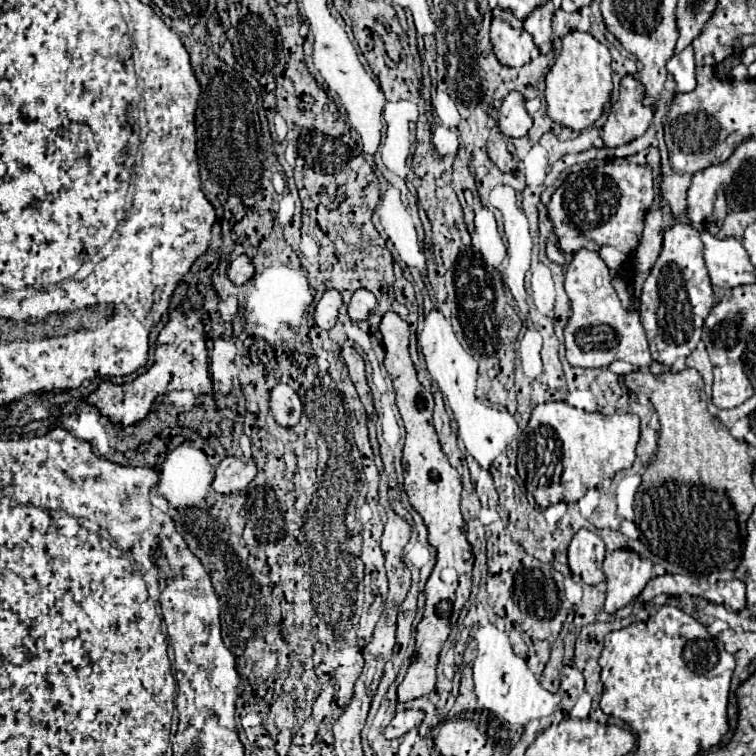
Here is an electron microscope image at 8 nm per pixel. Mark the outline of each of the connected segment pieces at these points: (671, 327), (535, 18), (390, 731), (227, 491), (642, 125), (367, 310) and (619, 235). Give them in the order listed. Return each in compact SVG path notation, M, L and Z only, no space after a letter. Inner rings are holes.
M661 119L657 121L657 139L663 169L663 211L675 213L677 225L665 231L663 251L643 283L643 291L639 297L639 315L651 345L651 357L661 365L671 367L677 357L687 357L697 347L703 321L713 307L713 287L703 263L703 243L699 239L699 231L695 231L685 217L685 193L691 185L691 175L679 175L669 167L667 149L663 143L663 129L659 123Z
M547 1L547 5L539 5L523 23L525 31L529 31L535 39L535 45L541 47L545 41L551 39L551 19L553 19L555 7L553 1Z
M401 711L393 717L393 721L387 725L385 729L385 739L399 739L401 735L405 735L407 731L411 731L415 725L419 725L423 719L421 711Z
M225 457L215 473L213 479L213 489L221 495L231 495L231 493L241 493L247 489L247 485L253 481L257 469L255 463L245 459L245 457Z
M625 75L621 79L619 99L613 103L603 125L603 141L607 147L619 147L641 137L653 121L655 107L643 105L645 89L639 79Z
M359 289L353 293L349 301L349 317L353 321L365 321L369 315L375 313L375 309L377 309L377 301L371 291Z
M605 163L603 167L595 169L583 169L579 173L571 173L563 185L557 187L551 201L547 203L549 219L555 227L555 235L559 239L559 247L563 253L577 253L583 247L603 247L613 245L619 251L631 255L635 251L635 245L639 245L639 237L643 233L643 217L647 215L647 209L651 207L655 199L655 175L645 165L635 163Z

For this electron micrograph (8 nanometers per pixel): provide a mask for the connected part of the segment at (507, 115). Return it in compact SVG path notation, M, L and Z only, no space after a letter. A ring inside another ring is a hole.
M511 91L501 109L499 109L499 117L497 117L497 125L501 129L503 135L507 137L523 137L529 129L533 119L529 117L529 113L525 111L525 103L523 103L523 95L517 91Z

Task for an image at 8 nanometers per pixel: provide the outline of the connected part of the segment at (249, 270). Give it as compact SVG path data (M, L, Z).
M241 255L235 261L231 261L229 271L227 271L231 283L235 283L235 285L245 285L253 277L253 273L255 273L255 269L247 255Z

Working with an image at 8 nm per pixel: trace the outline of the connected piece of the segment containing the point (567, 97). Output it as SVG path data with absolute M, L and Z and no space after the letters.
M571 31L563 37L563 49L545 77L545 99L549 117L569 127L571 131L583 131L593 125L603 111L603 105L611 91L611 53L605 45L593 39L589 33Z

